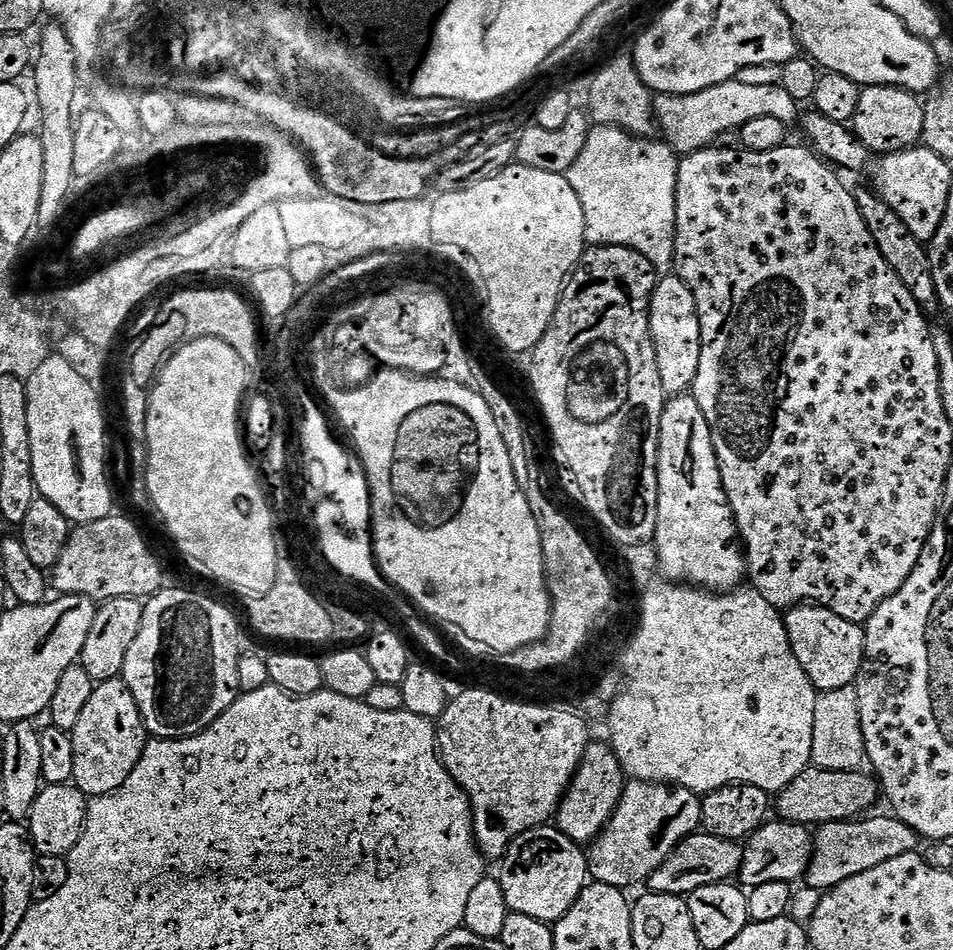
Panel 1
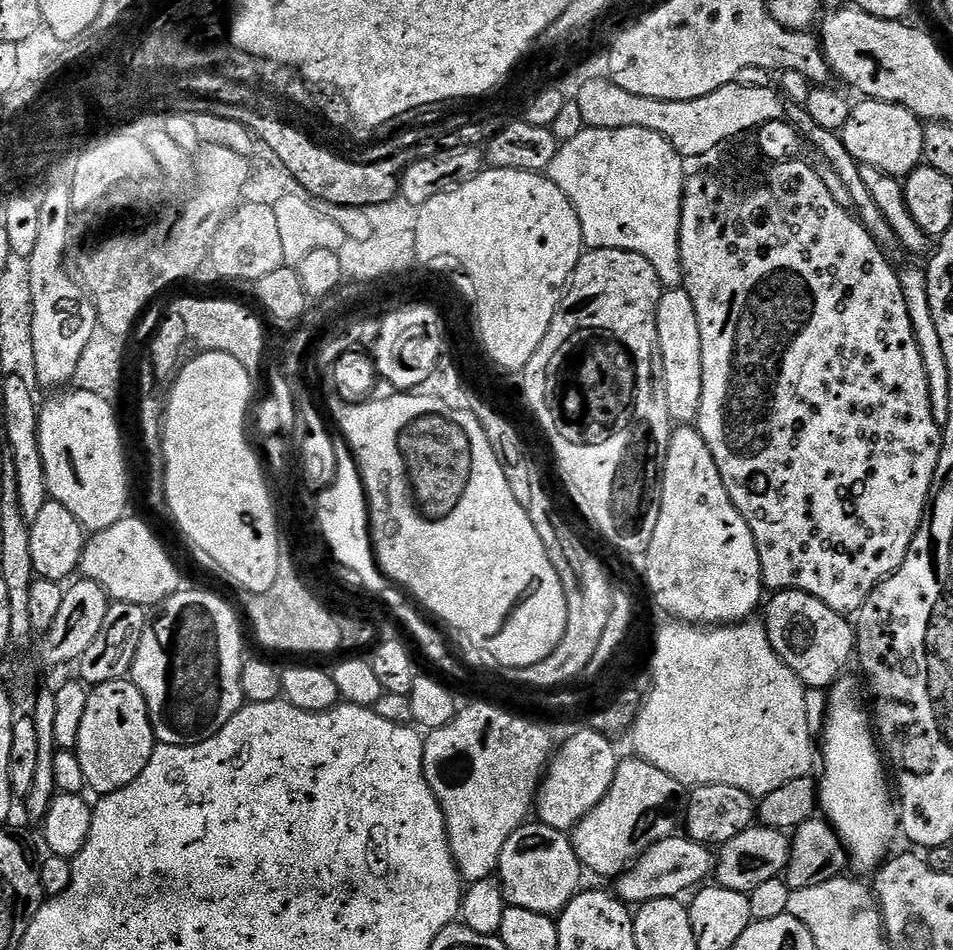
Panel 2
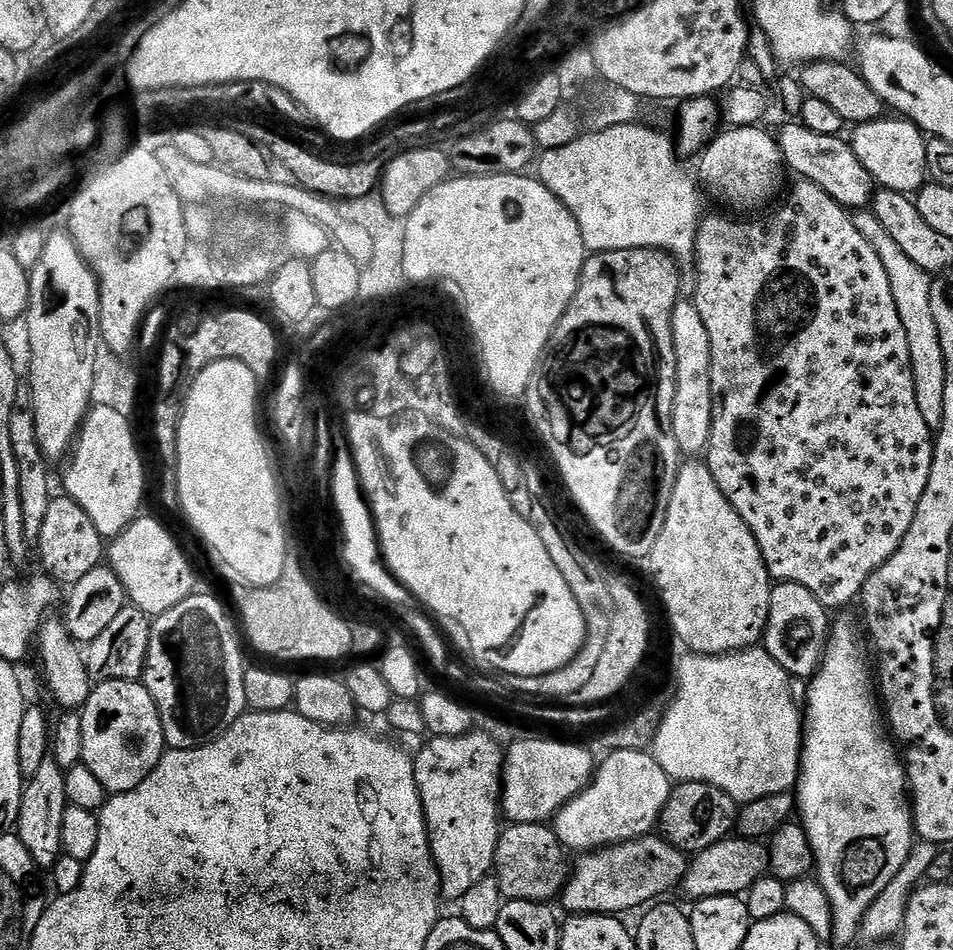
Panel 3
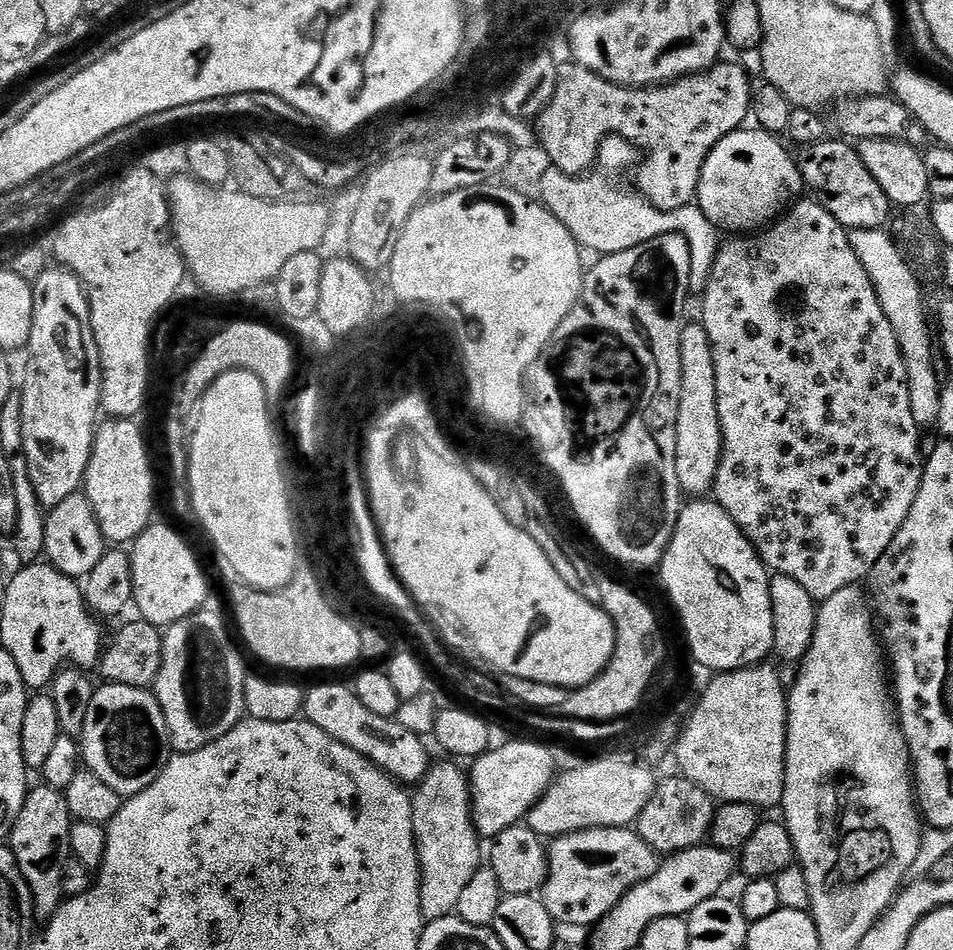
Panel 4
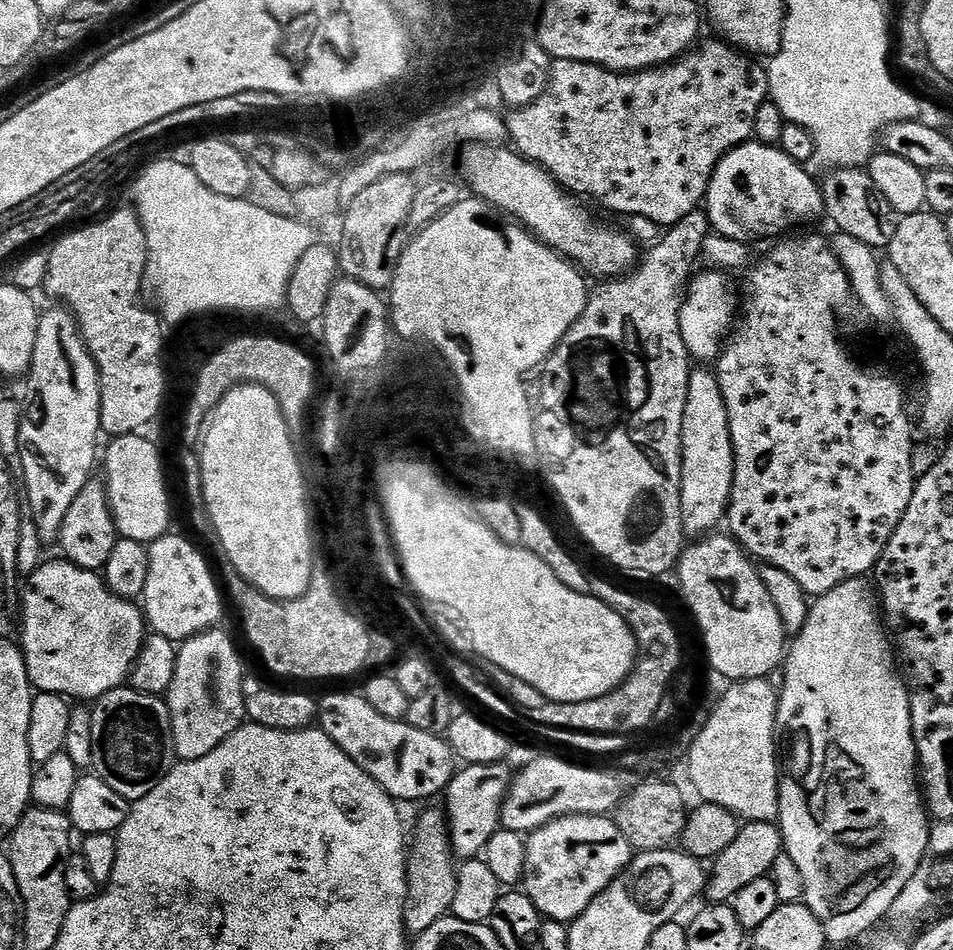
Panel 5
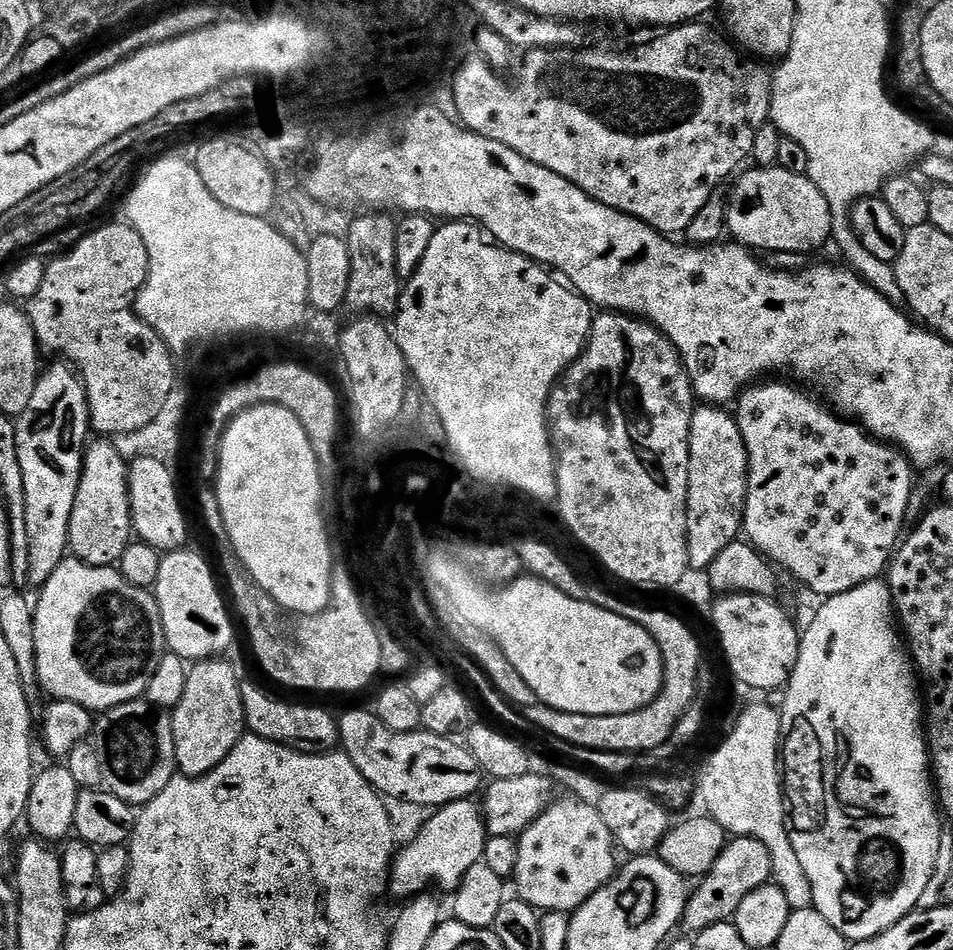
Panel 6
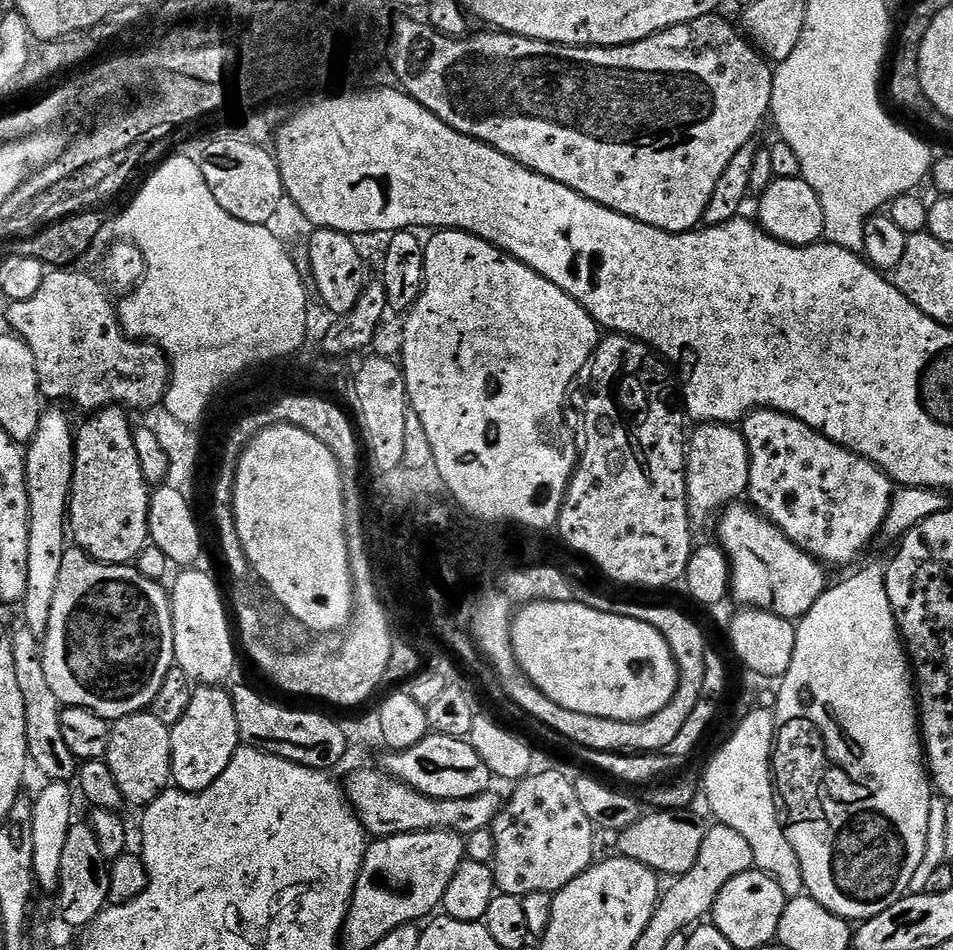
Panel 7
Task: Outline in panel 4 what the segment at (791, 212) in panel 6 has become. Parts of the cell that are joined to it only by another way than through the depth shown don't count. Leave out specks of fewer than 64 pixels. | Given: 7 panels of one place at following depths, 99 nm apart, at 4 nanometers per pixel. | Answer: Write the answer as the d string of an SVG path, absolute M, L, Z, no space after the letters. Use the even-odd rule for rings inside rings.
M748 126L722 138L707 156L696 191L696 204L718 230L728 230L730 234L755 233L771 225L801 197L806 185L799 163L779 140L771 132Z

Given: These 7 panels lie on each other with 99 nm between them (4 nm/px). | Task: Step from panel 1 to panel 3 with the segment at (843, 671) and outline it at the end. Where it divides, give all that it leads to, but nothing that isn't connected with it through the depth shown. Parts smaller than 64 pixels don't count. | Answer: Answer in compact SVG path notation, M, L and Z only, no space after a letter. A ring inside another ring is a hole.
M777 583L770 594L770 618L766 622L766 630L762 646L788 671L789 676L799 678L811 678L819 670L824 661L824 651L828 648L828 637L830 635L829 609L824 607L806 586L797 584Z

